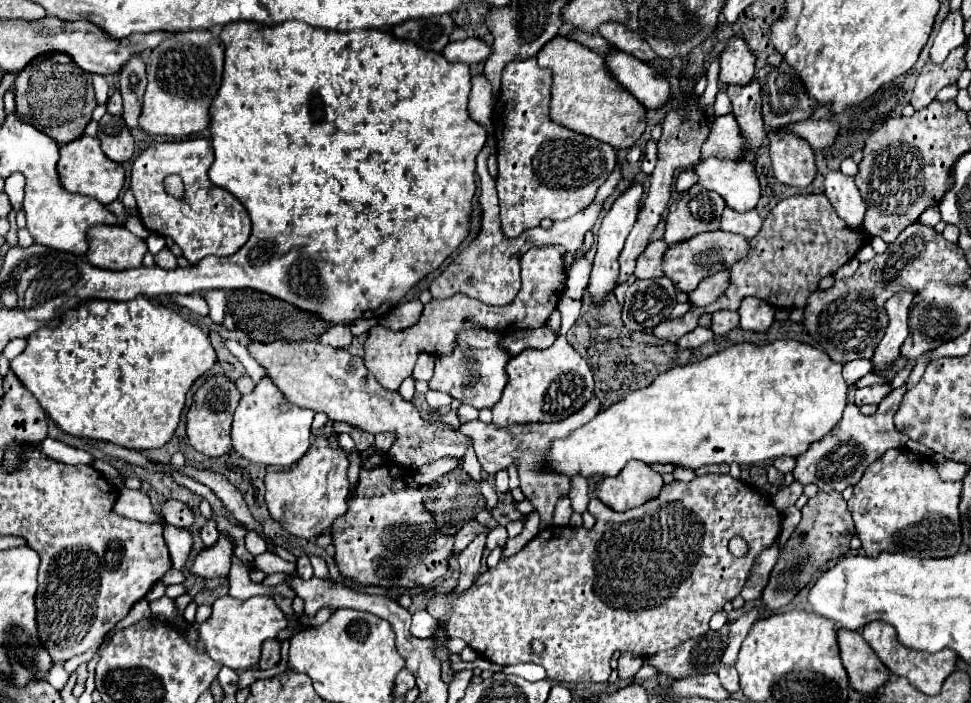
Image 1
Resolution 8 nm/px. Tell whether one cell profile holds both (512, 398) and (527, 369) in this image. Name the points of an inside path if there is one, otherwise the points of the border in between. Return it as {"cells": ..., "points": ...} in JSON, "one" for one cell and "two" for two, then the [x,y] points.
{"cells":"one","points":[[523,386]]}

